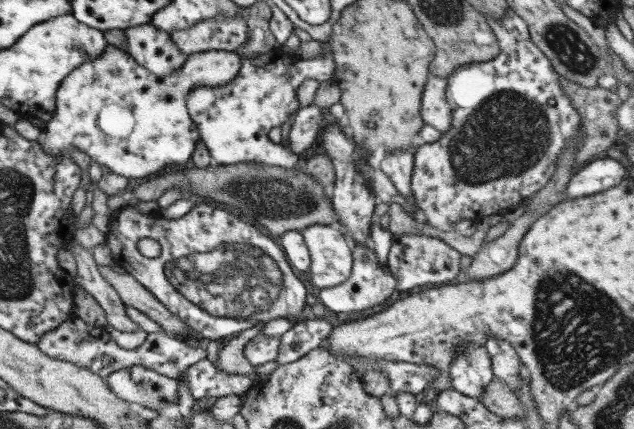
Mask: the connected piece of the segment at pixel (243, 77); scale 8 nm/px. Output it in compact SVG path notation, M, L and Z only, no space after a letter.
M324 42L326 58L316 60L300 60L294 58L280 48L272 48L266 54L260 54L254 60L244 60L236 78L232 78L222 88L194 88L186 96L186 108L190 118L194 120L200 142L208 148L212 156L212 164L216 166L278 166L284 170L294 170L298 162L298 154L290 148L274 144L268 140L268 132L272 128L282 128L284 122L290 122L292 116L300 110L298 88L304 80L314 78L318 82L326 80L334 82L334 62Z

